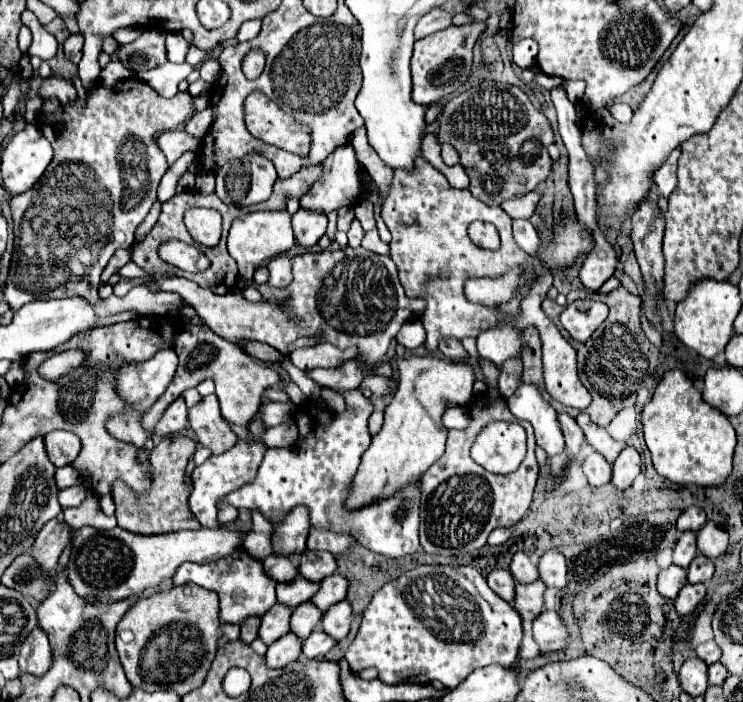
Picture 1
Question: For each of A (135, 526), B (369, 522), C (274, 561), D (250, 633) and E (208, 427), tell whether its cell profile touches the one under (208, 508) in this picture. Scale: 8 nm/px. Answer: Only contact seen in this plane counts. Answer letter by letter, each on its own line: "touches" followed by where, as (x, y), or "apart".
A: touches (189, 506)
B: touches (247, 482)
C: apart
D: apart
E: touches (226, 450)

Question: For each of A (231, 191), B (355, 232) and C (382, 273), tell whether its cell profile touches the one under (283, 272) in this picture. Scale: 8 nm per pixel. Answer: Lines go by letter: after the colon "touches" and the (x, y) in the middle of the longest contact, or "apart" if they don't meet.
A: apart
B: apart
C: touches (292, 272)

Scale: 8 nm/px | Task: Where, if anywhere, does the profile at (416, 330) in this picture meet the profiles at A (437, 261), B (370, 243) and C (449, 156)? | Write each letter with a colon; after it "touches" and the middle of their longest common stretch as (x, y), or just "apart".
A: touches (424, 331)
B: apart
C: apart

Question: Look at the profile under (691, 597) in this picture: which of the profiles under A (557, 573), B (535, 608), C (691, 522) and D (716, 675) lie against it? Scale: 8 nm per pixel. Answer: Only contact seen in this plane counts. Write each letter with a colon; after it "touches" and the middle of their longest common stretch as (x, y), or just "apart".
A: apart
B: apart
C: apart
D: apart

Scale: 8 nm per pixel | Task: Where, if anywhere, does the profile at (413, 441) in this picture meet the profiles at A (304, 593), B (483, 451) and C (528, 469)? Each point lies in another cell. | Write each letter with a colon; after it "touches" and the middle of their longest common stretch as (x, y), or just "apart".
A: apart
B: apart
C: touches (440, 457)

